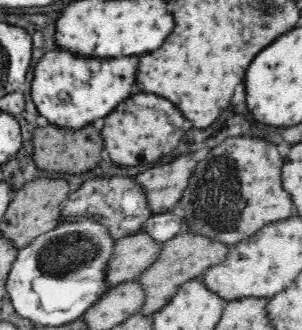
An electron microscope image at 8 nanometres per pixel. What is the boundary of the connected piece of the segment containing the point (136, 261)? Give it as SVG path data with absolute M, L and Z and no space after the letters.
M143 228L131 236L116 241L114 254L106 264L106 279L111 285L137 279L157 260L161 250L157 242Z

